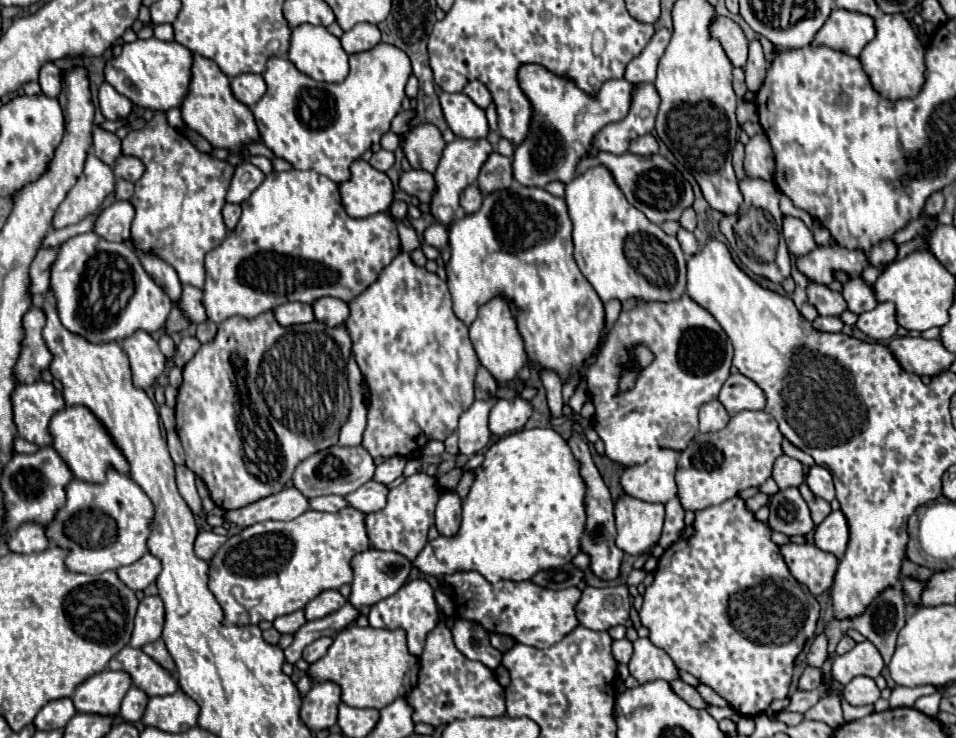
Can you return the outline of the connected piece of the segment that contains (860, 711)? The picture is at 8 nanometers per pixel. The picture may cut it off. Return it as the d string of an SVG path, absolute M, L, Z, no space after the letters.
M844 699L842 700L841 705L845 722L860 719L868 715L868 713L874 712L873 705L852 707L852 705L848 705L848 703Z

